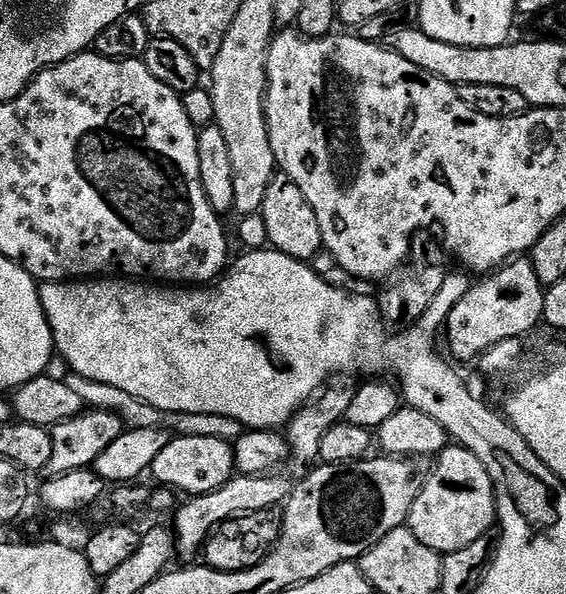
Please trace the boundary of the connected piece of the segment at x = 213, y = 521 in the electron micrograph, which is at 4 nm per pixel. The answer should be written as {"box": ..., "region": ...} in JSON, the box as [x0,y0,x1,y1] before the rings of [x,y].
{"box":[174,475,290,559],"region":[[[243,475],[233,476],[220,489],[215,489],[213,493],[201,493],[187,498],[188,501],[175,510],[176,525],[174,524],[174,545],[184,559],[192,557],[201,552],[204,542],[212,536],[214,530],[223,521],[230,520],[231,517],[238,517],[241,513],[253,513],[259,509],[271,510],[273,507],[283,506],[288,500],[290,492],[290,481],[280,475],[257,475],[255,477],[245,477]]]}

